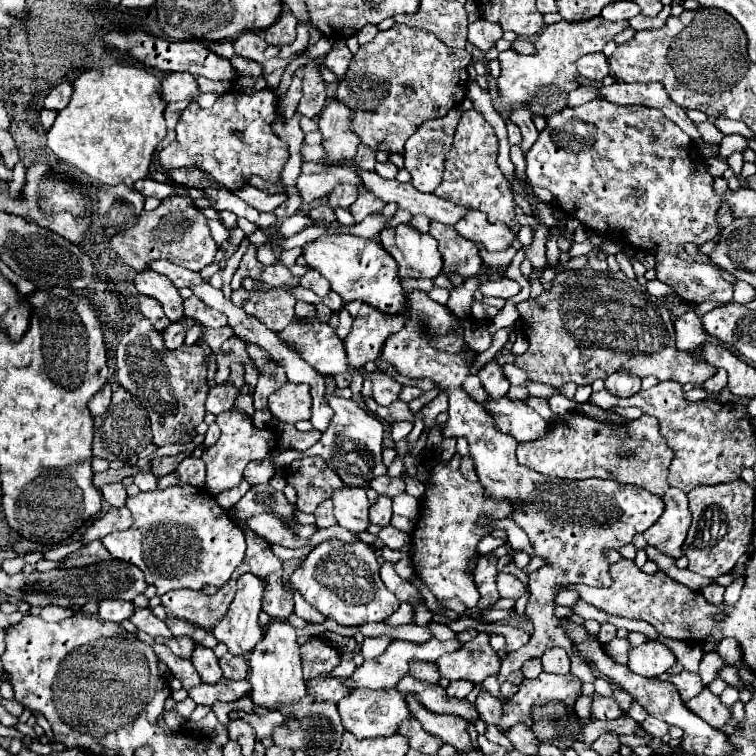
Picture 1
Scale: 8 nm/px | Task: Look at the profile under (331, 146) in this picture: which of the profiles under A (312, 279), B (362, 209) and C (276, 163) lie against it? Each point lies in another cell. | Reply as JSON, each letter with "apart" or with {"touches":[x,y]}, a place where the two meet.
{"A":"apart","B":"apart","C":"apart"}

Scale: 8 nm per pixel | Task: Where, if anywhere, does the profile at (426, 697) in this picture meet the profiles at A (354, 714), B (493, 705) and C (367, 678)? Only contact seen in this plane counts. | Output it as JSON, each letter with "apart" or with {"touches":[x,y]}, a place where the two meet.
{"A":{"touches":[400,692]},"B":{"touches":[477,710]},"C":{"touches":[399,680]}}

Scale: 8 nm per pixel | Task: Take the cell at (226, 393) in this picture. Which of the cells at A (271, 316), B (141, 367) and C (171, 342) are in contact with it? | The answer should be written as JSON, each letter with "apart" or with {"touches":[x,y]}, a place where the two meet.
{"A":"apart","B":{"touches":[205,400]},"C":"apart"}

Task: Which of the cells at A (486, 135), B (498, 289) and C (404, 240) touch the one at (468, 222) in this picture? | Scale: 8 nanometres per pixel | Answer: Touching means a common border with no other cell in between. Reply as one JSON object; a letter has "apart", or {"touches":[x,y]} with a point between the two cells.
{"A":{"touches":[494,221]},"B":"apart","C":"apart"}

